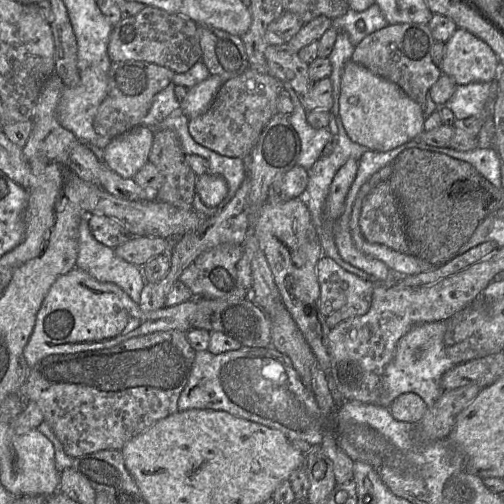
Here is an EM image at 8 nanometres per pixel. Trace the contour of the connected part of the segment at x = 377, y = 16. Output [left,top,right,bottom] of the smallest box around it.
[331,3,388,47]

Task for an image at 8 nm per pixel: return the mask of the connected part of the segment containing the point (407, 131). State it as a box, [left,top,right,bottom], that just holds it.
[340,60,424,152]

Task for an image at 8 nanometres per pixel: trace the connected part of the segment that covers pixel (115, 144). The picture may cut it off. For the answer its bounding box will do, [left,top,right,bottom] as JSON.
[103,125,153,179]

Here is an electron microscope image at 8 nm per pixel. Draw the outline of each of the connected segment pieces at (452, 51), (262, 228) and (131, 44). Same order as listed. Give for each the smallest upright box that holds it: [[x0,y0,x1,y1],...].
[[441,28,501,85],[255,198,331,378],[108,5,201,74]]

